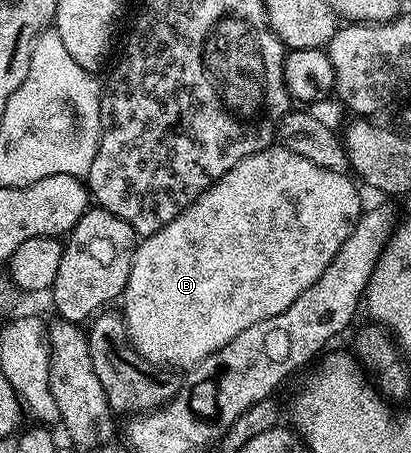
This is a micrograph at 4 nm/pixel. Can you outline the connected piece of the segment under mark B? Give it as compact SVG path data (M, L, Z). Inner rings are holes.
M272 145L267 150L253 153L237 165L233 165L233 169L229 169L229 173L225 173L225 177L218 179L177 218L166 223L157 233L146 236L136 246L135 256L129 269L129 281L121 296L123 324L127 326L127 335L131 338L131 344L147 360L164 369L180 369L179 367L190 369L203 359L220 351L225 345L229 345L229 341L233 341L233 337L237 337L237 333L245 333L245 329L249 329L249 325L257 325L269 317L277 317L277 313L285 313L285 309L289 309L289 305L293 305L293 301L297 301L297 297L301 297L301 293L305 293L305 289L309 289L313 285L313 281L317 281L317 277L321 277L321 273L325 273L325 269L329 269L329 265L337 257L341 245L345 245L345 241L354 229L355 223L365 207L354 182L356 183L356 180L350 174L333 169L323 169L321 165L313 165L313 161L305 161L305 157L297 157L297 153L293 153L281 145Z

